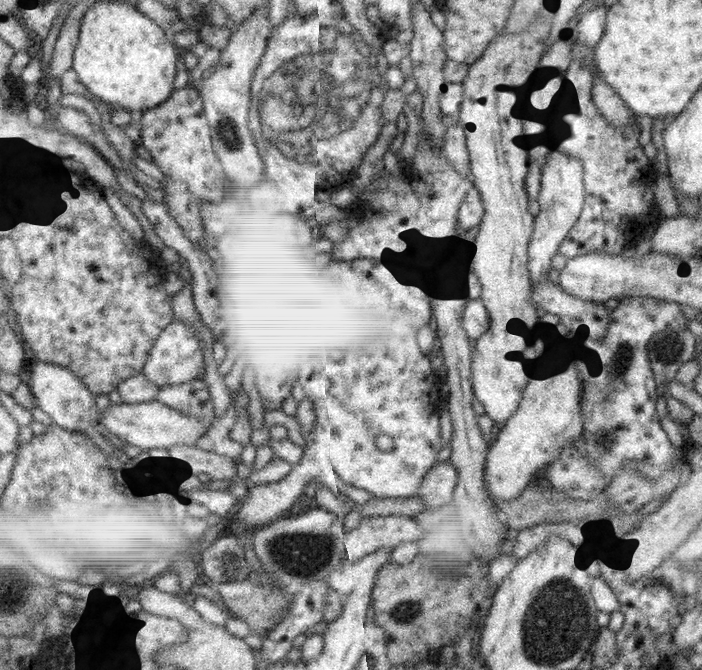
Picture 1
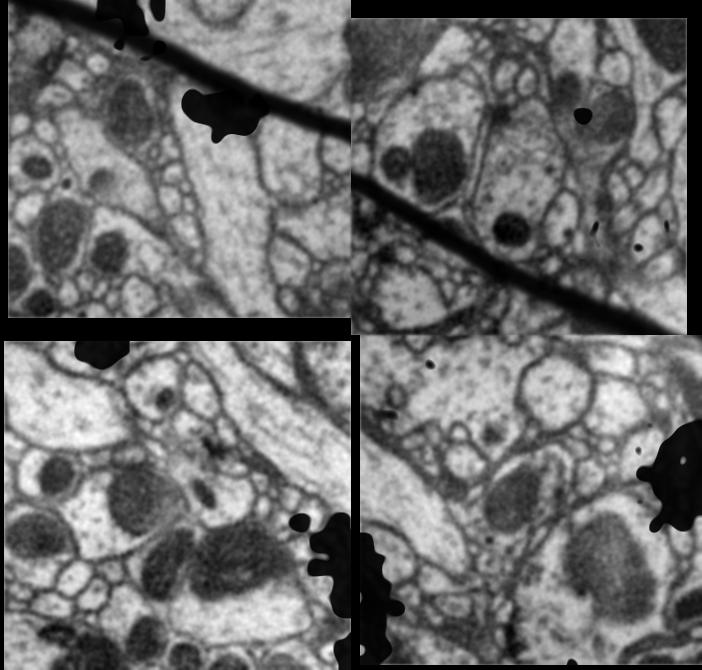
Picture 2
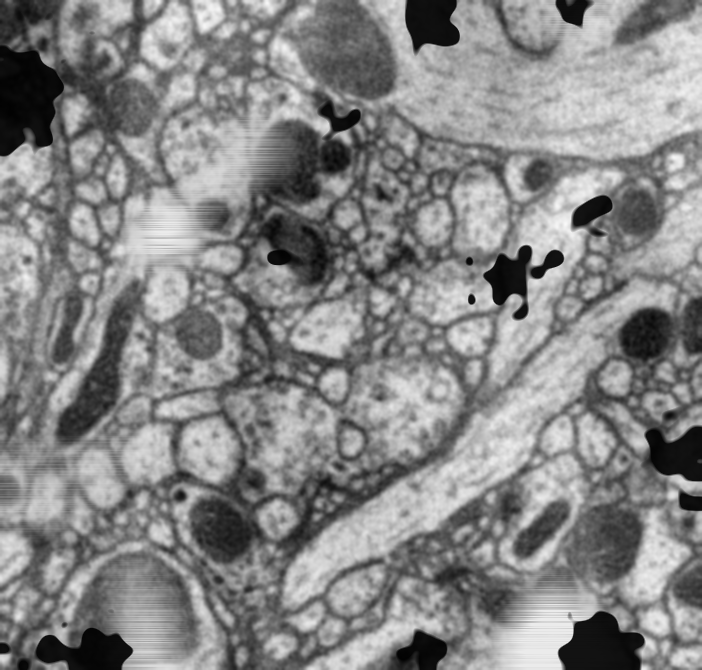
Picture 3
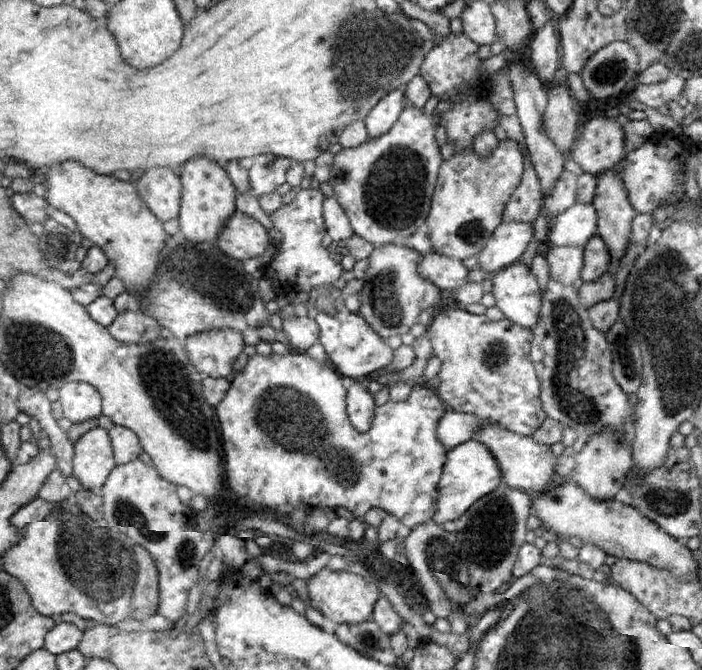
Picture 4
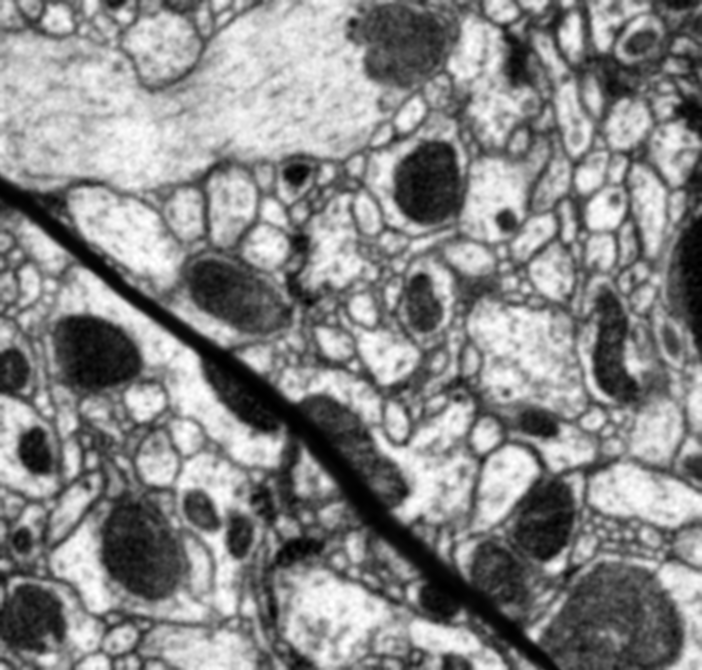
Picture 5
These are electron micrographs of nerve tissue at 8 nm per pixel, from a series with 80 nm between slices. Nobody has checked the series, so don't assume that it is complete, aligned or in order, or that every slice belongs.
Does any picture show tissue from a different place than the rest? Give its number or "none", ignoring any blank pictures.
1

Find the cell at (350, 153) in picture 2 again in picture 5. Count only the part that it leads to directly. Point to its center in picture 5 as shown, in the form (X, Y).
(265, 248)

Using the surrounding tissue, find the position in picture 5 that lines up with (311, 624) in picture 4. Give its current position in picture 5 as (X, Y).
(379, 592)

